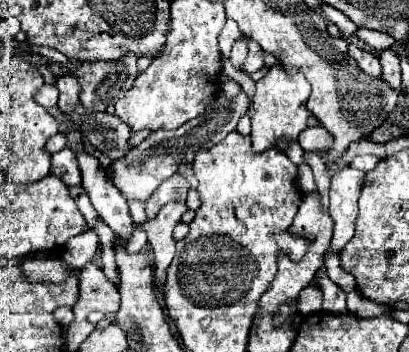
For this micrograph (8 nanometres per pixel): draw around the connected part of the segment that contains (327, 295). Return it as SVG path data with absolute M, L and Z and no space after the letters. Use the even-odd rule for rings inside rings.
M322 265L312 281L324 295L324 303L322 303L322 309L328 311L328 313L348 313L346 309L346 303L344 303L344 291L332 281L328 279L328 273L326 273L326 265Z

